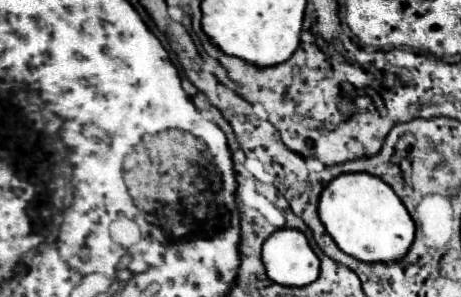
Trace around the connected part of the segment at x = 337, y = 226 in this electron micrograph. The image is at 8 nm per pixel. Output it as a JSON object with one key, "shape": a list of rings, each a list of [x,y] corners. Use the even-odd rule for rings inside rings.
{"shape":[[[341,174],[331,180],[321,194],[319,216],[335,244],[361,262],[401,262],[415,240],[415,222],[405,204],[391,186],[371,174]]]}

